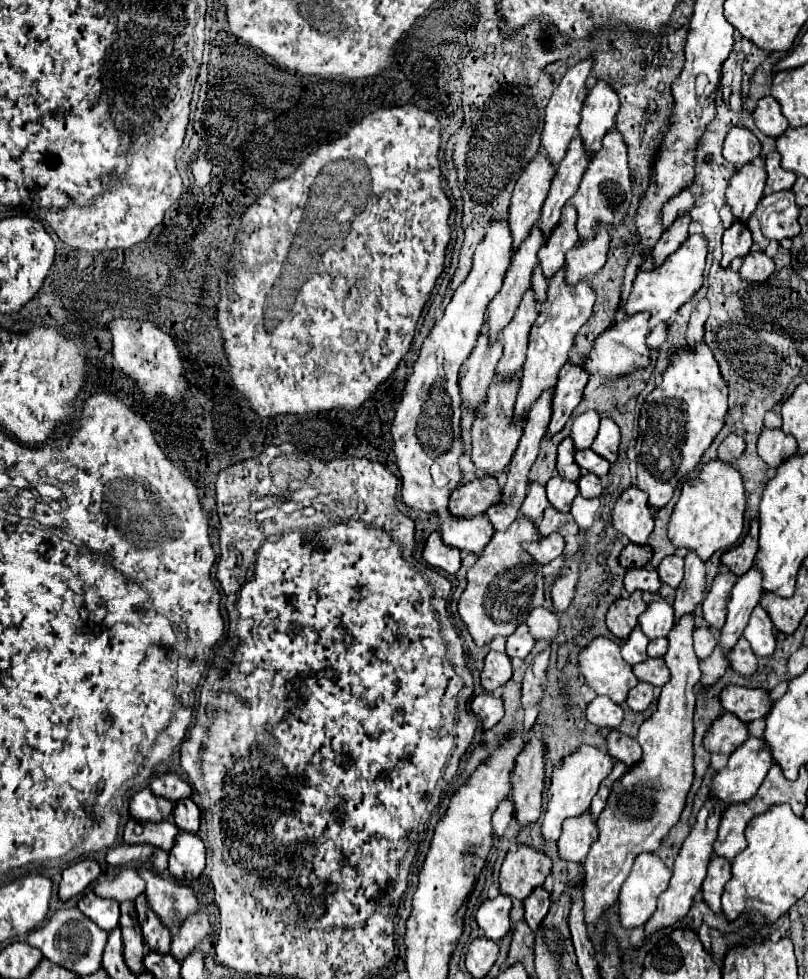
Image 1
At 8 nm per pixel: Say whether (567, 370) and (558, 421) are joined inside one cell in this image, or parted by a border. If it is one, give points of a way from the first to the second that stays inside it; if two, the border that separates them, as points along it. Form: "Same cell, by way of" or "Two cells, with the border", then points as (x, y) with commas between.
Same cell, by way of (558, 420)

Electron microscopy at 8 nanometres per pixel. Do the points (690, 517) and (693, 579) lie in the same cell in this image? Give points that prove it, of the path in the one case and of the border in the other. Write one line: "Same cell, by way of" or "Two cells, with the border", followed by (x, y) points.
Two cells, with the border (684, 551), (696, 552), (697, 556), (700, 557), (702, 561), (706, 562)

